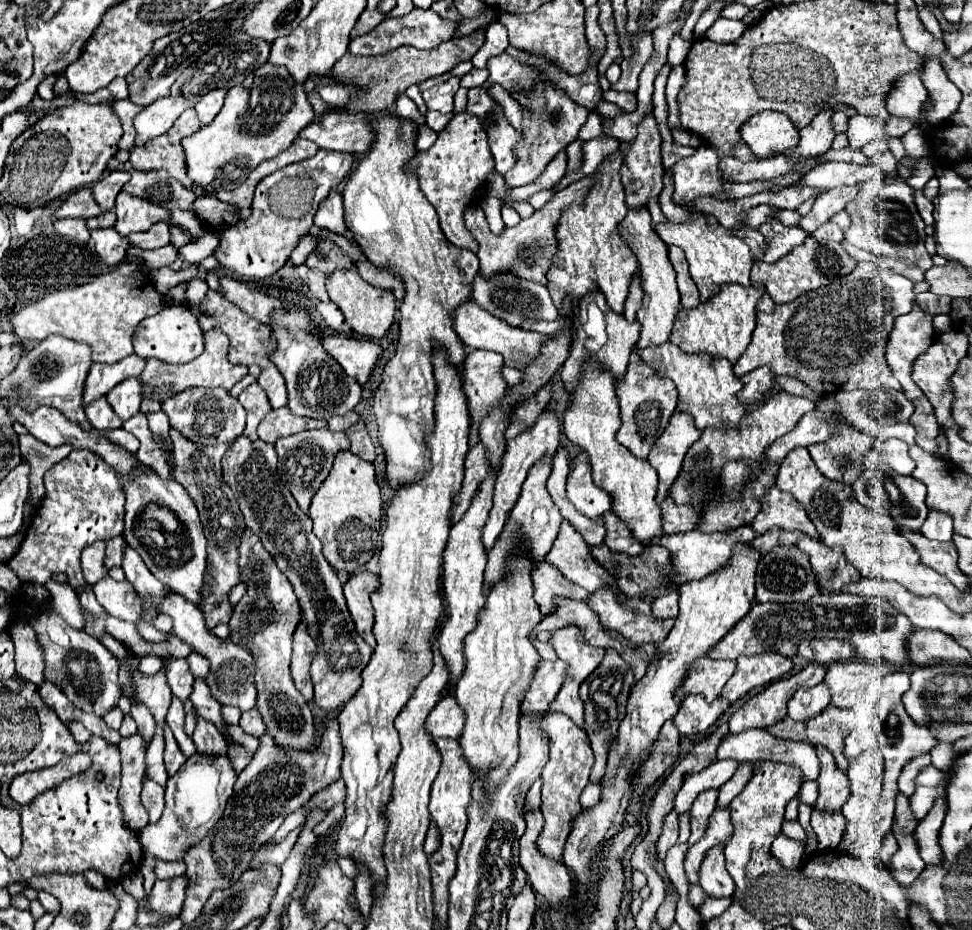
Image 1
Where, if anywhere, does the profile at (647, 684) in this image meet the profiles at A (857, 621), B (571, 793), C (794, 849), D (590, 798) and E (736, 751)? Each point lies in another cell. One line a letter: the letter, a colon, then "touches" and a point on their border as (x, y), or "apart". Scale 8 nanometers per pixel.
A: touches (729, 630)
B: touches (570, 833)
C: apart
D: touches (600, 799)
E: apart

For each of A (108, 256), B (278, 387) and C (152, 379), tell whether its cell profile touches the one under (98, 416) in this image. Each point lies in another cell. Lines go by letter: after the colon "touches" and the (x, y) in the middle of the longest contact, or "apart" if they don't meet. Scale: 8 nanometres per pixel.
A: apart
B: apart
C: apart

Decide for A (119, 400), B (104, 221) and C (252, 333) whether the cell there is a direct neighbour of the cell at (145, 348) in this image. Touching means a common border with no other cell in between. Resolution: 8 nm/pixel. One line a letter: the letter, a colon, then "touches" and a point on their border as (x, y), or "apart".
A: apart
B: apart
C: touches (195, 317)

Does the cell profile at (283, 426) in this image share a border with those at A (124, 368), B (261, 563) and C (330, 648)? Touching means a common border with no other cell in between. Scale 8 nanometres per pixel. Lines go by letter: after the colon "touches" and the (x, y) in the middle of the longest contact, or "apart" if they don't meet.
A: apart
B: apart
C: touches (265, 441)

